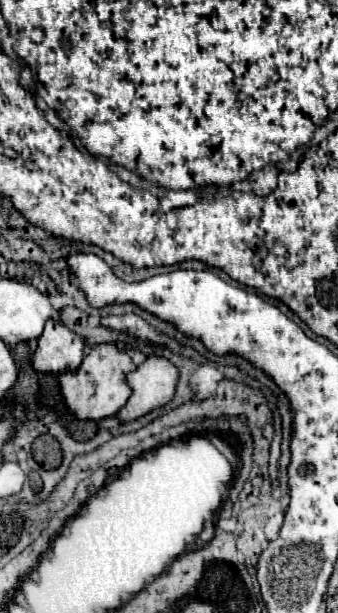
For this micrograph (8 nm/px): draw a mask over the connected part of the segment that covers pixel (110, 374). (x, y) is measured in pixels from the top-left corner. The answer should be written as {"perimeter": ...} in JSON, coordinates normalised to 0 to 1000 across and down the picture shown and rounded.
{"perimeter":[[[290,561],[266,571],[266,577],[249,581],[231,604],[201,604],[178,610],[178,630],[183,646],[195,653],[195,662],[237,682],[237,685],[302,685],[320,679],[337,679],[385,649],[385,630],[373,623],[373,610],[396,600],[391,584],[367,568],[349,568],[343,561]]]}

